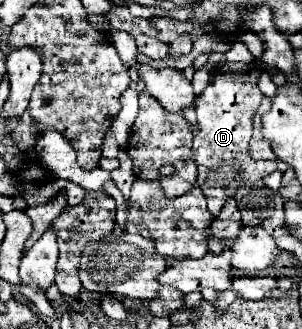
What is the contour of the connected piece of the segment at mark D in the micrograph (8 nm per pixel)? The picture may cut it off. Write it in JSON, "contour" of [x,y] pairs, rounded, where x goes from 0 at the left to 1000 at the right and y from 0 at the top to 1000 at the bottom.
{"contour":[[[748,188],[712,216],[699,255],[646,304],[652,334],[652,401],[632,438],[639,486],[659,517],[652,559],[672,578],[692,644],[719,657],[752,602],[778,596],[785,571],[877,541],[917,517],[917,498],[891,486],[838,486],[825,474],[825,426],[838,407],[838,347],[871,304],[864,274],[851,267],[858,195],[831,188]]]}

